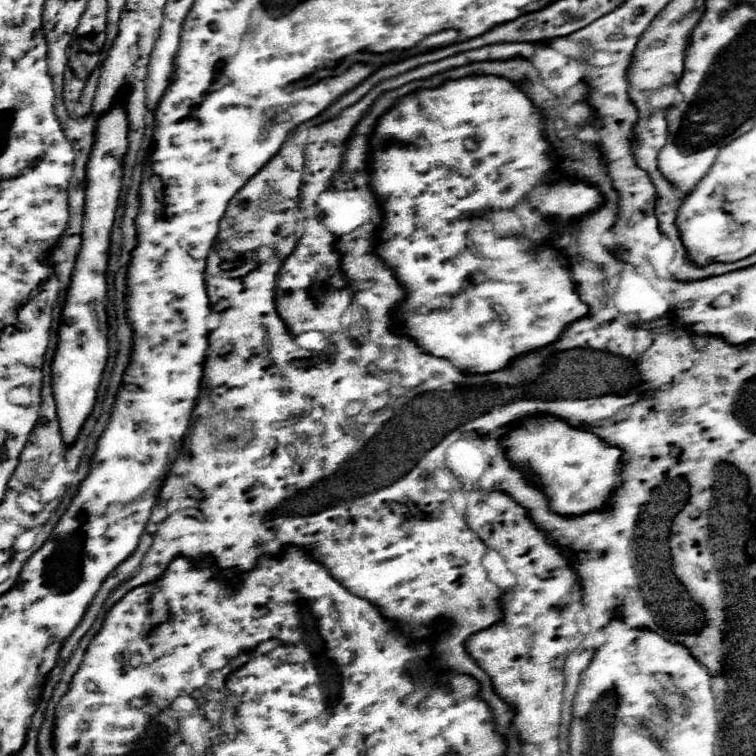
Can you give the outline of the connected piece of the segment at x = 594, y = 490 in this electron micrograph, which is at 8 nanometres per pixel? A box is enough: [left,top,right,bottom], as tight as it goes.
[503,417,621,515]

